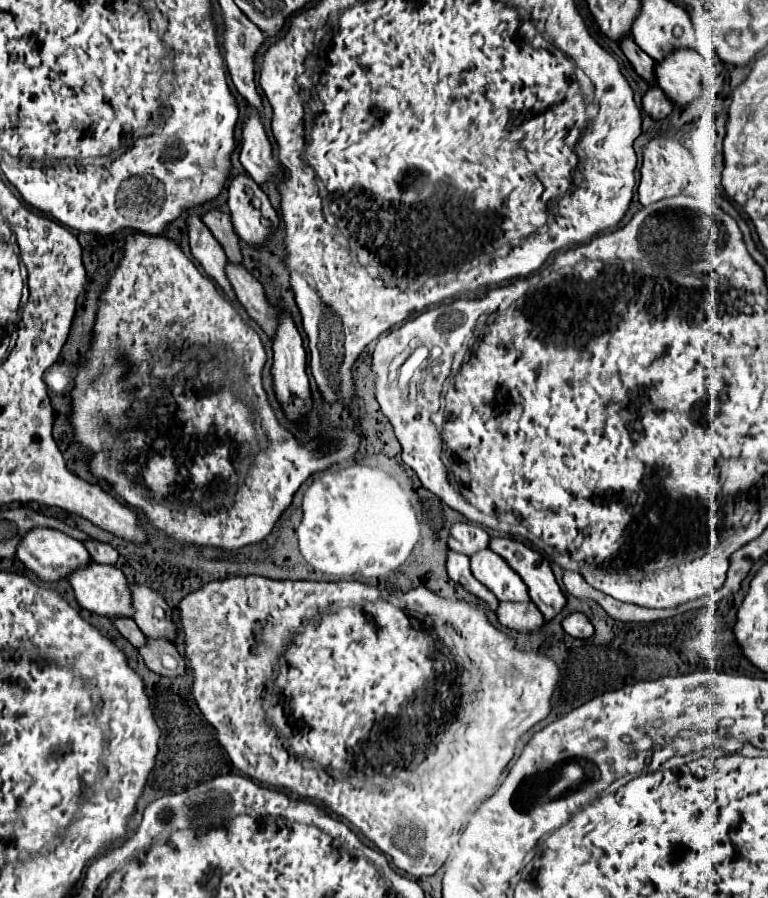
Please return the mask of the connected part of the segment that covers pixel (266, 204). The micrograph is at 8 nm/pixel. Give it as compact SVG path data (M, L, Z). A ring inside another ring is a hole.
M238 175L230 181L228 207L236 235L252 247L262 247L268 241L268 229L260 219L278 219L278 213L252 177Z

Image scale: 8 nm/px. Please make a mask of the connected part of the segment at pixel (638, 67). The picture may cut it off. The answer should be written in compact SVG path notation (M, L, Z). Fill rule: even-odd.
M626 37L626 41L622 41L620 47L622 47L624 55L628 57L628 61L632 63L634 71L642 79L646 79L650 87L656 85L656 81L654 81L654 61L646 53L642 53L642 49L638 49L638 45L634 45L634 39L632 37Z

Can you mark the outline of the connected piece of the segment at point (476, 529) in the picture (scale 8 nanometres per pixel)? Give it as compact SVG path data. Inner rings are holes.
M454 523L450 529L448 545L456 553L466 553L468 557L472 557L474 553L478 553L490 545L490 535L480 525Z

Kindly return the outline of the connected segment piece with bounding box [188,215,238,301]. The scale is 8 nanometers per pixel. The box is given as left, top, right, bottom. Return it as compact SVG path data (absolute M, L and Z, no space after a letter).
M192 215L188 219L188 231L190 231L190 249L194 259L204 267L204 271L224 289L224 293L230 297L230 301L238 301L234 295L234 289L226 277L226 265L228 259L224 255L222 245L216 241L216 237L206 229L202 219L198 215Z

